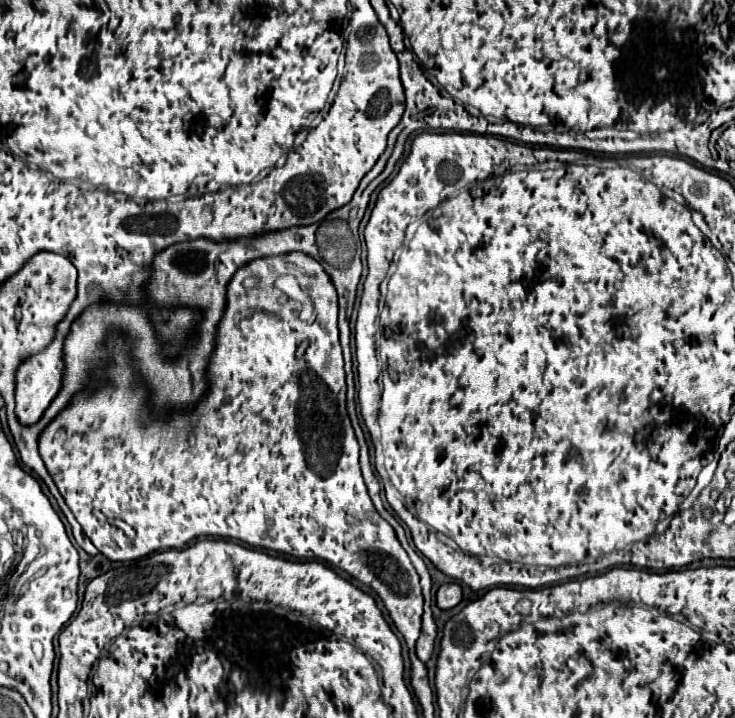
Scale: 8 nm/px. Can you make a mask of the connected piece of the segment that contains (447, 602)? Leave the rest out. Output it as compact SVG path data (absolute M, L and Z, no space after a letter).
M443 584L437 590L437 606L441 610L449 610L455 608L461 602L463 594L461 594L461 586L459 584Z

